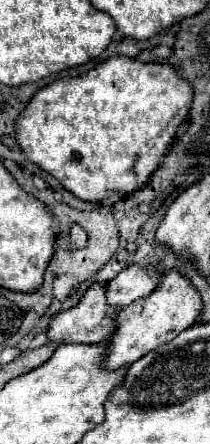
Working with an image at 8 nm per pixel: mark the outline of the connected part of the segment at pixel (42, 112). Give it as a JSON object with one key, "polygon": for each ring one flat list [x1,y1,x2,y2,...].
{"polygon":[[110,56,108,60,104,60,102,64,98,64,94,70,82,74,82,76,72,76,72,78,64,78,64,80,54,80,50,84,46,84,44,88,40,88,40,92,34,94,34,98,28,100,28,106,24,106,22,114,16,118,16,142,22,148,22,152,28,156,30,162,34,162,36,166,40,166,44,172,52,174,68,192,72,192,74,196,78,196,80,200,86,202,102,202,106,198,110,198,112,194,130,194,140,190,150,174,158,168,158,164,162,162,162,156,168,152,172,138,176,134,176,128,184,122,188,110,190,110,190,102,192,102,192,88,190,84,180,78,168,64,152,64,152,62,138,62,134,58,128,56]]}

